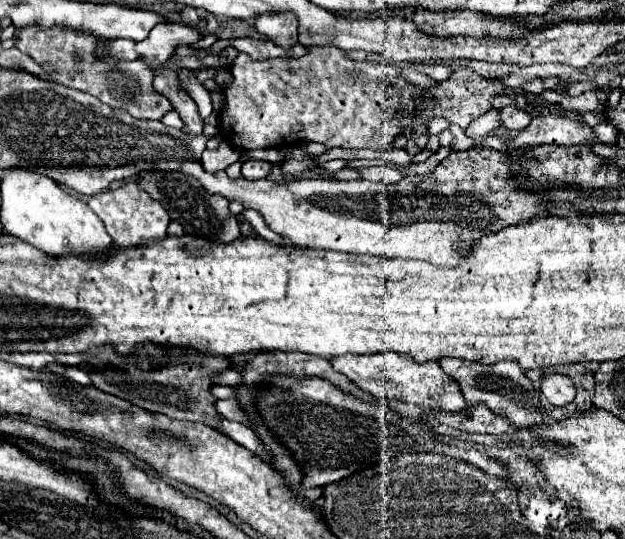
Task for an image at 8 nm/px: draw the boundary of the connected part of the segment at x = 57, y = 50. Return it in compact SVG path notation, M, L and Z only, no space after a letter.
M30 25L18 33L16 47L28 57L32 57L42 67L42 71L50 75L54 83L86 91L110 107L128 111L136 119L162 119L168 111L172 111L172 103L164 95L154 91L152 87L154 73L150 67L146 67L142 61L106 63L98 51L100 41L106 39L92 35L88 31L74 31L68 27L44 29Z

